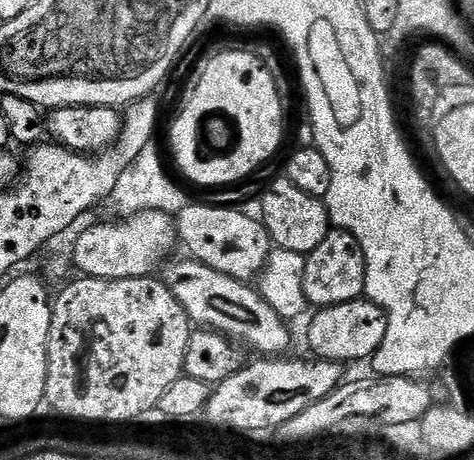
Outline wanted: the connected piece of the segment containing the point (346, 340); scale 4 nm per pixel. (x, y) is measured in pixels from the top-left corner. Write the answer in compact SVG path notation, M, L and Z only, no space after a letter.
M361 298L342 302L338 306L314 311L310 327L309 349L313 357L351 366L355 360L371 361L386 338L386 314L372 300Z

